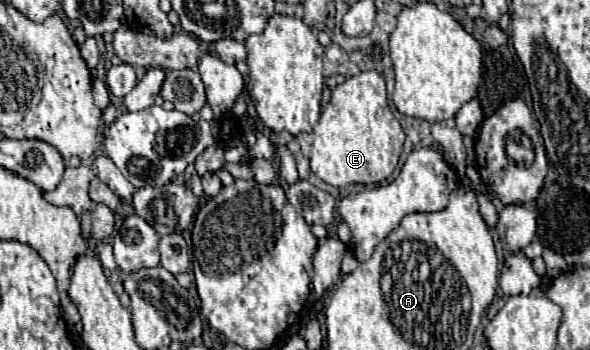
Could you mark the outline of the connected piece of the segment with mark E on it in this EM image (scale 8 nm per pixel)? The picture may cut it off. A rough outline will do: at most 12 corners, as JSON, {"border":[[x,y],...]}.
{"border":[[350,76],[314,126],[310,168],[382,184],[404,132],[384,76]]}

